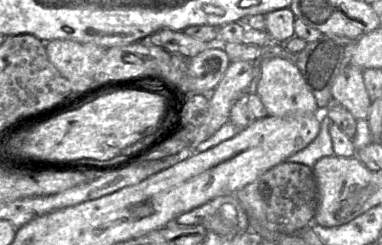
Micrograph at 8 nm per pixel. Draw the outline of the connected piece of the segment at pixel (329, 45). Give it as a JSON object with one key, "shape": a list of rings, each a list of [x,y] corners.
{"shape":[[[322,35],[318,40],[307,43],[306,47],[302,51],[291,53],[286,50],[284,43],[271,41],[267,45],[261,47],[261,54],[259,58],[254,61],[254,77],[240,97],[247,97],[256,93],[262,68],[266,61],[272,58],[282,58],[291,62],[299,69],[309,90],[316,100],[319,111],[323,111],[332,99],[332,84],[343,69],[350,64],[351,56],[356,44],[357,39],[336,35]]]}

